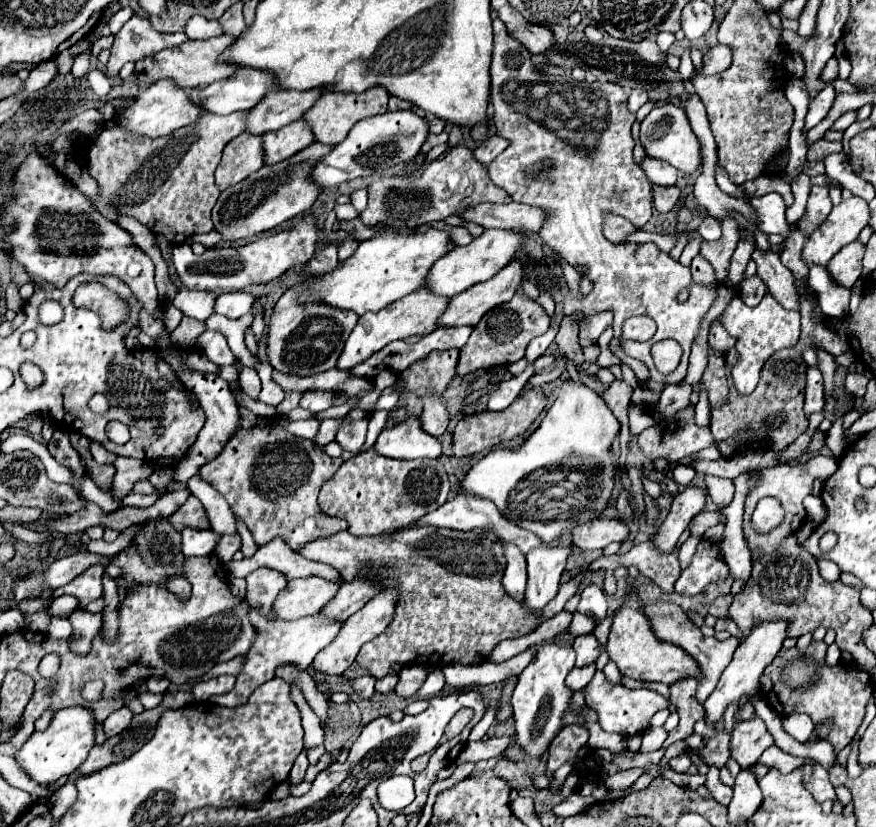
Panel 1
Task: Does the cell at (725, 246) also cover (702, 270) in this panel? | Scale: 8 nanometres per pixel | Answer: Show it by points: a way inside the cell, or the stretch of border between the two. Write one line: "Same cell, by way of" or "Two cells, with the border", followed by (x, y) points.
Two cells, with the border (699, 255), (703, 256), (703, 258), (705, 258), (707, 262), (711, 263), (711, 266), (713, 266), (714, 268), (718, 283)

